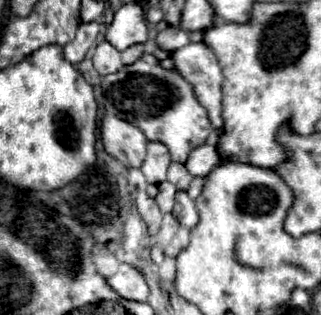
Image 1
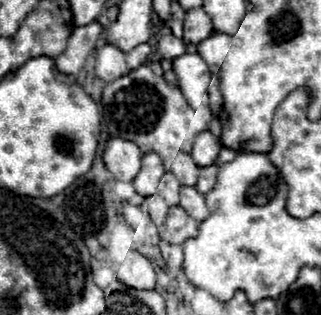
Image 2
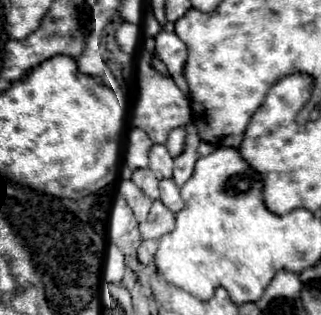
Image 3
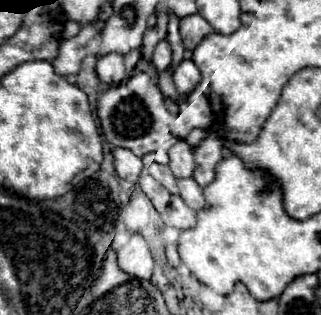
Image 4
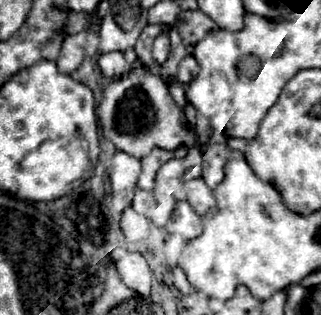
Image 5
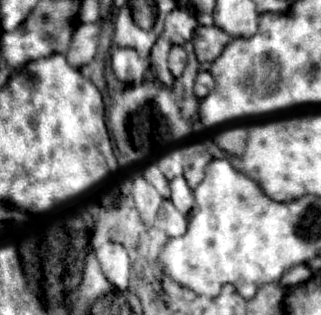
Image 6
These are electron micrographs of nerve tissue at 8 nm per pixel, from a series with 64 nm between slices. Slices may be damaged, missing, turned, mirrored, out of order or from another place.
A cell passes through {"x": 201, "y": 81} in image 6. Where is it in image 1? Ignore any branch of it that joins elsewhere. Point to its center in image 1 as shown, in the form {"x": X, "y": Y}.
{"x": 196, "y": 64}

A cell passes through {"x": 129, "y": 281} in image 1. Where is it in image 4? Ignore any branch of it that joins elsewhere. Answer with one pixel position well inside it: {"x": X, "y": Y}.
{"x": 136, "y": 257}

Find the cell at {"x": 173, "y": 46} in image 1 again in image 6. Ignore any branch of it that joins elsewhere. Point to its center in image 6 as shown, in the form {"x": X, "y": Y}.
{"x": 178, "y": 59}

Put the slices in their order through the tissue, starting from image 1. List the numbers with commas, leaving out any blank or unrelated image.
1, 2, 3, 4, 5, 6

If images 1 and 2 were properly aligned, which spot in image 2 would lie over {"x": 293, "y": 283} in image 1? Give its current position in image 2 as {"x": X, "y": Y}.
{"x": 304, "y": 263}

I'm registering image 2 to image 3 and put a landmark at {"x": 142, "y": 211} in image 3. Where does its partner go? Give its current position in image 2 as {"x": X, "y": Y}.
{"x": 160, "y": 215}

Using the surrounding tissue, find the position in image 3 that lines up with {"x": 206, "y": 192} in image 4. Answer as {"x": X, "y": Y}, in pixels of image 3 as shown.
{"x": 184, "y": 190}

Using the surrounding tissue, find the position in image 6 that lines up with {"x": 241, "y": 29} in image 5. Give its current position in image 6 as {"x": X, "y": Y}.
{"x": 254, "y": 34}

